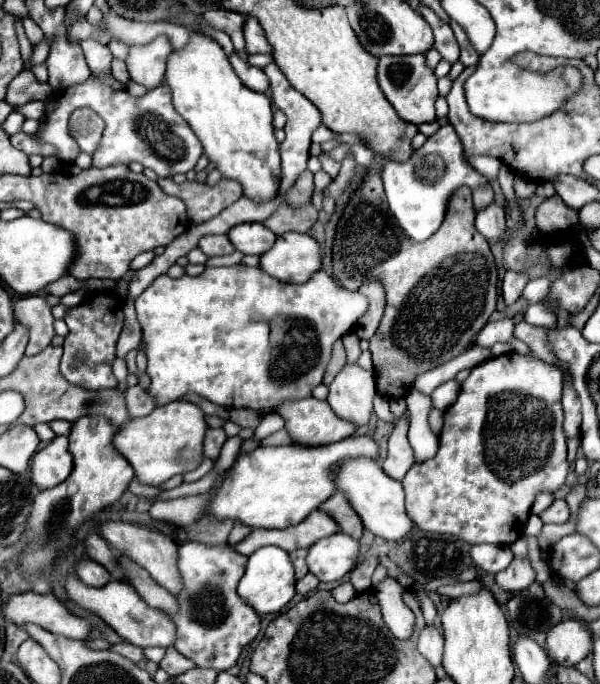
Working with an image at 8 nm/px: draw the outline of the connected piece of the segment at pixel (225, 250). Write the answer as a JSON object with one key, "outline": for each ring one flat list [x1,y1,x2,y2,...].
{"outline":[[207,235,201,237,199,245,197,245,207,257,217,257,217,255,231,255,235,251,235,247,231,245,231,241,227,239,227,235]]}

